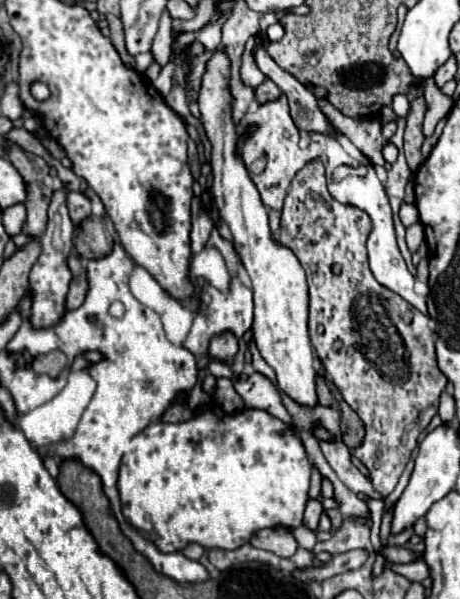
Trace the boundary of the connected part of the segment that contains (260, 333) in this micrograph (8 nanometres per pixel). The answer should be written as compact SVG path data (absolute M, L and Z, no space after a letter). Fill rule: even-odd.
M215 52L207 64L199 92L201 122L207 138L213 144L213 196L221 218L229 224L235 248L251 278L255 296L253 340L263 360L275 370L277 386L299 406L317 406L317 372L313 368L313 346L307 334L307 282L295 254L281 246L269 230L267 210L259 198L259 190L249 178L243 160L235 154L237 128L231 120L231 94L229 94L229 60L223 52Z

